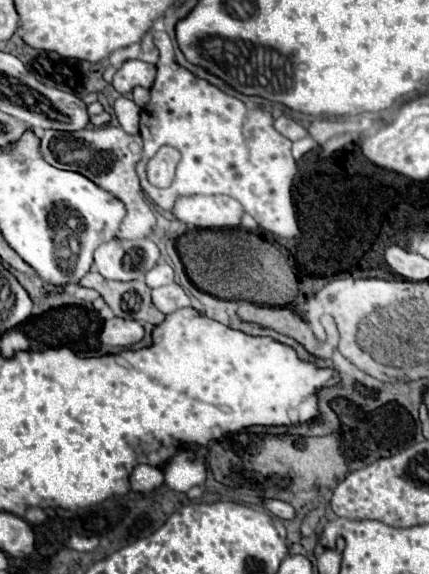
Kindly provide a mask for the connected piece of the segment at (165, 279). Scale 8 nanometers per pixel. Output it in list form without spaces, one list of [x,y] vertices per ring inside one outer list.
[[[158,264],[146,274],[146,284],[150,288],[158,288],[158,286],[172,284],[172,282],[174,282],[174,270],[168,264]]]

